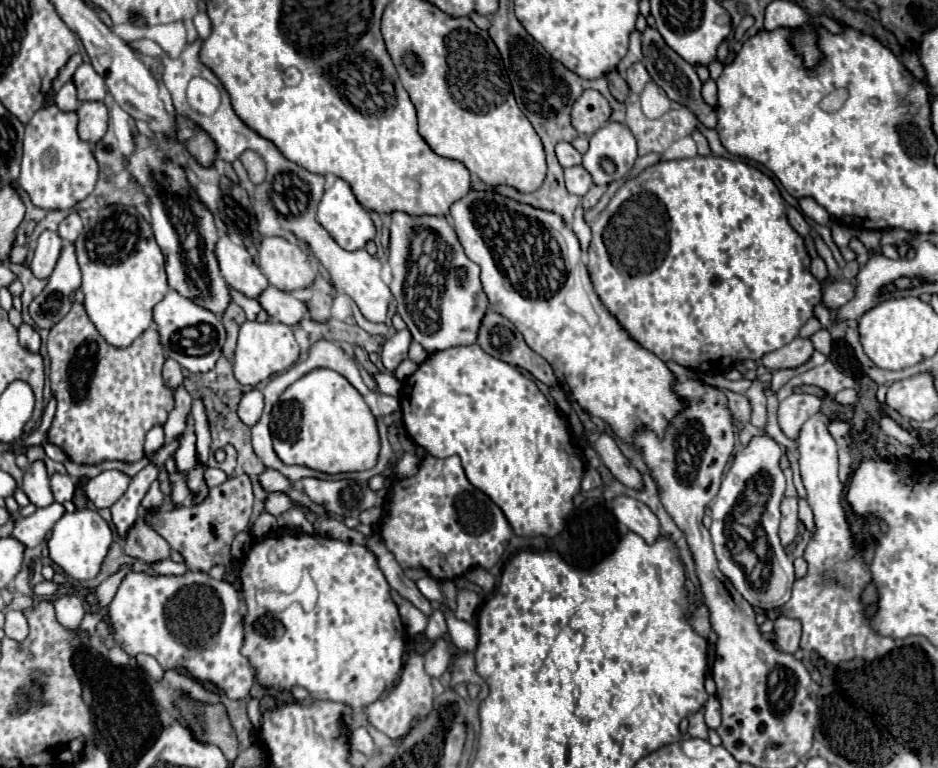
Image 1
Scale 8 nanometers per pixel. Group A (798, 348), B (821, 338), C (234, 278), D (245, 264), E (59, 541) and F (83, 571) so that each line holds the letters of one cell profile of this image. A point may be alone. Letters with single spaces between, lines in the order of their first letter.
A
B
C D
E F

